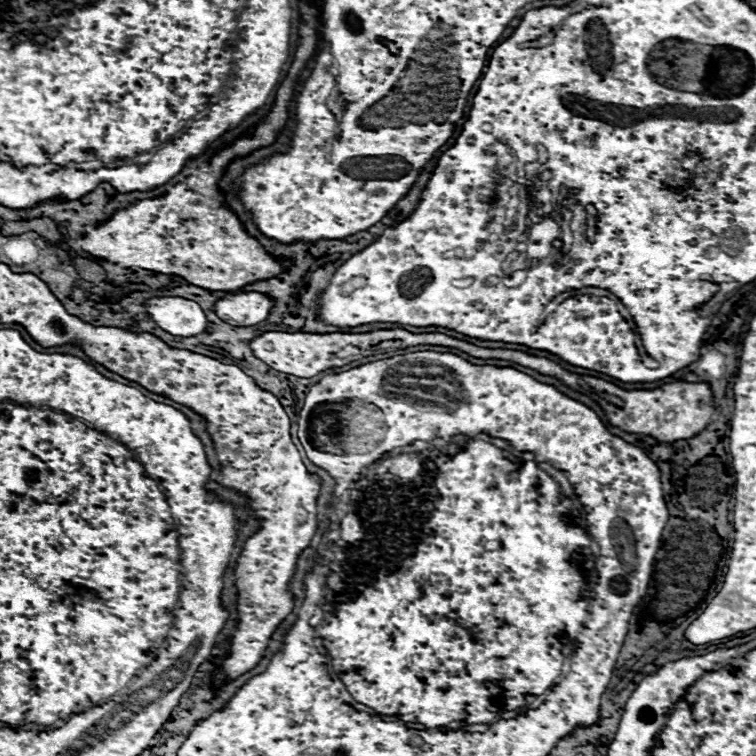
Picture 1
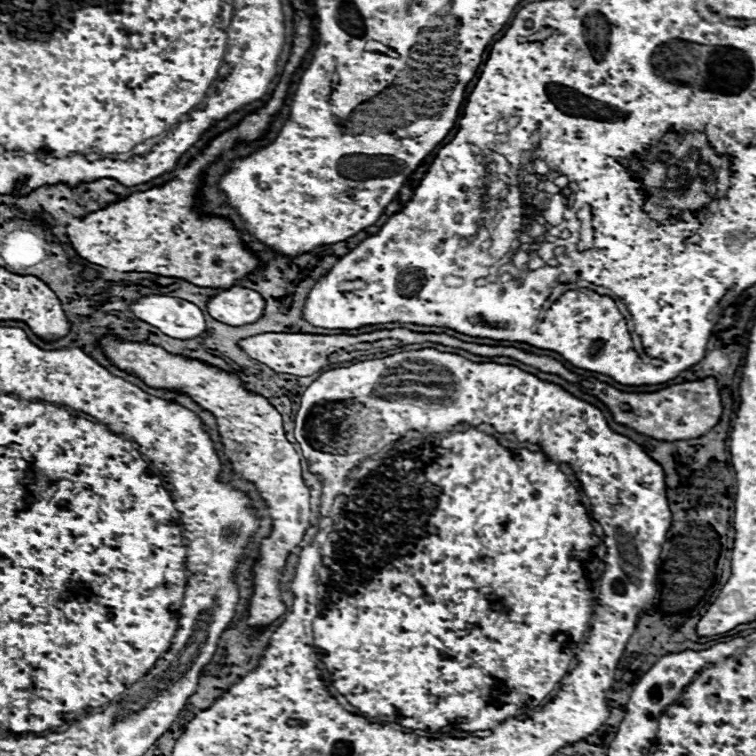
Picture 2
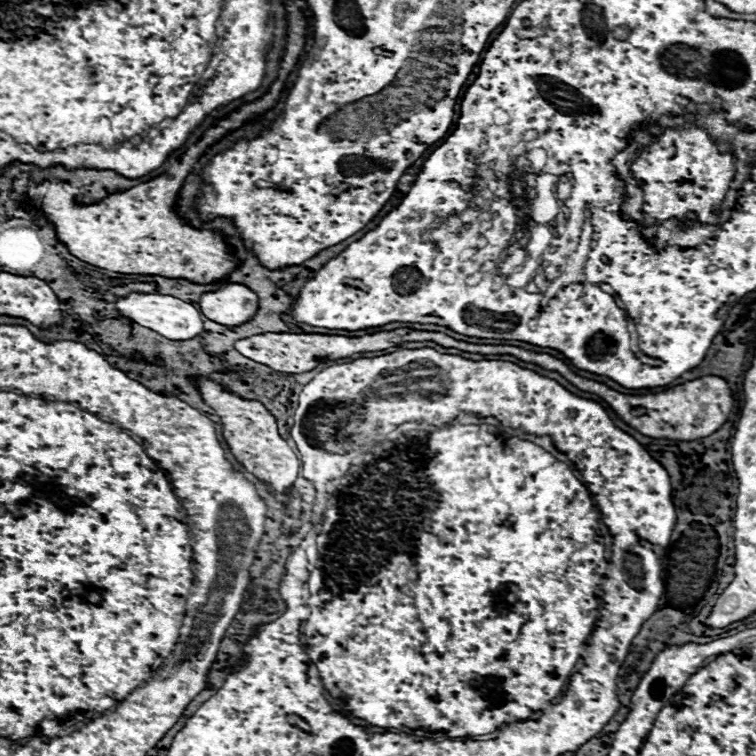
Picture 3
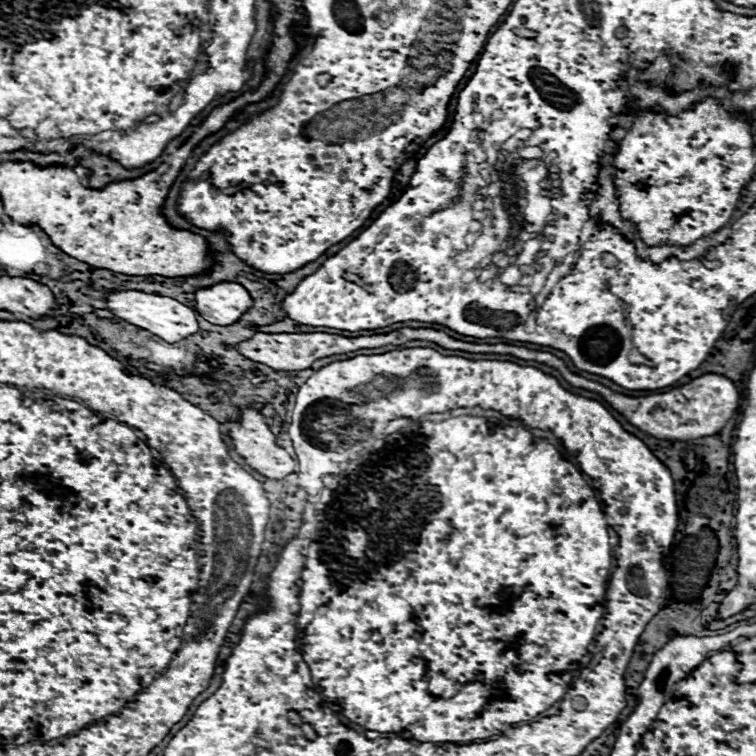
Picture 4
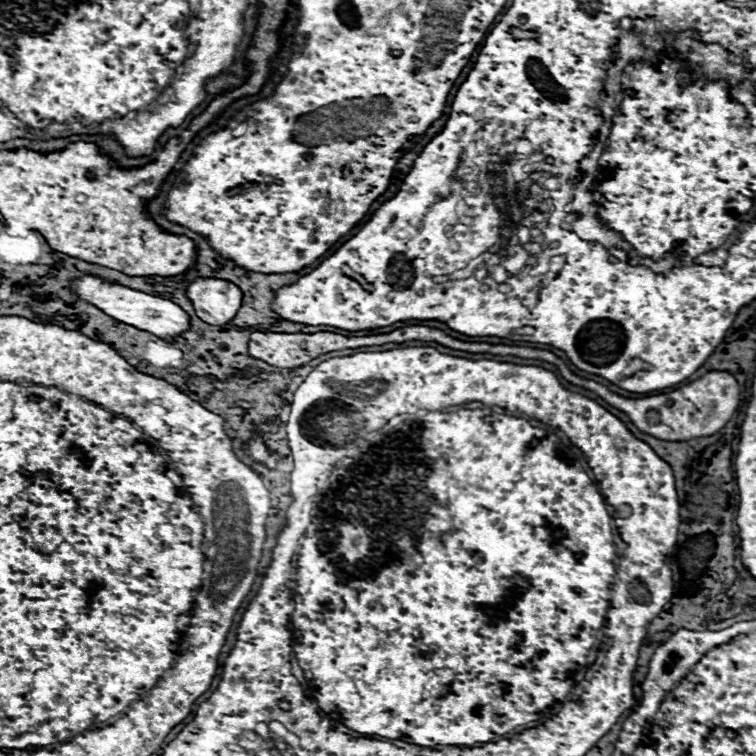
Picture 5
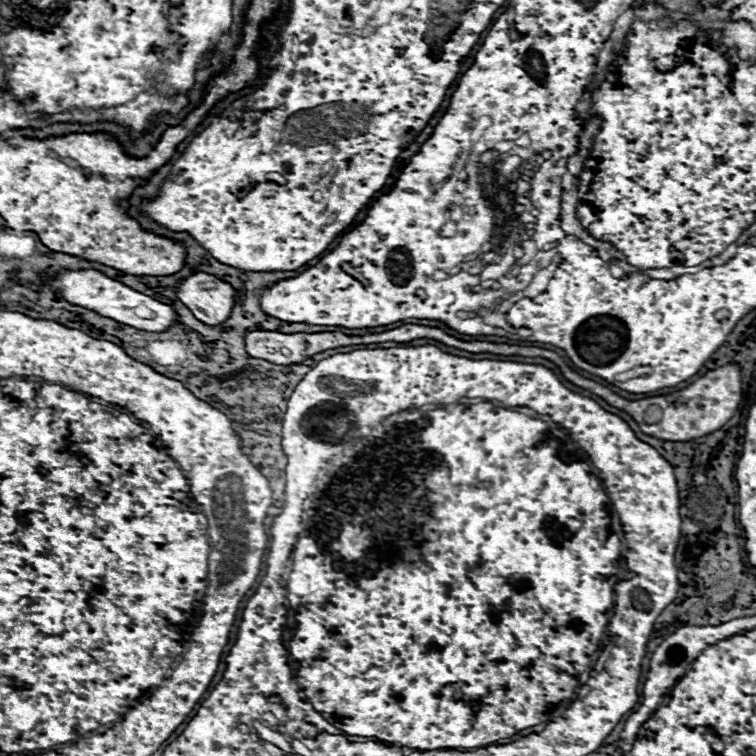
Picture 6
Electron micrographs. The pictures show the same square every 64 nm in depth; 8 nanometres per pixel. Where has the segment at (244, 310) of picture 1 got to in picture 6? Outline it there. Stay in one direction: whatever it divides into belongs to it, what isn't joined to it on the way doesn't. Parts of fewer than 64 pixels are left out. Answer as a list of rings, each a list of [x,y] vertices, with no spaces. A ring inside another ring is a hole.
[[[192,274],[176,288],[178,298],[192,310],[192,314],[208,324],[218,326],[230,318],[236,290],[212,274]]]

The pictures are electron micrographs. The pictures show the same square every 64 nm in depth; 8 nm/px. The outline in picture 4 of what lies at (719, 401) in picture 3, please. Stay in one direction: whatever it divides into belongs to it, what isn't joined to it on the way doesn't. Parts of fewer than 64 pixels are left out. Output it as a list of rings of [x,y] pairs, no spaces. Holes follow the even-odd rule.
[[[704,374],[670,392],[640,396],[640,398],[630,398],[630,396],[612,392],[606,386],[588,386],[588,390],[600,394],[632,426],[640,428],[642,432],[654,438],[668,438],[668,440],[694,440],[694,438],[712,436],[722,430],[722,426],[730,420],[730,416],[738,406],[736,386],[732,384],[732,380],[720,374]]]

